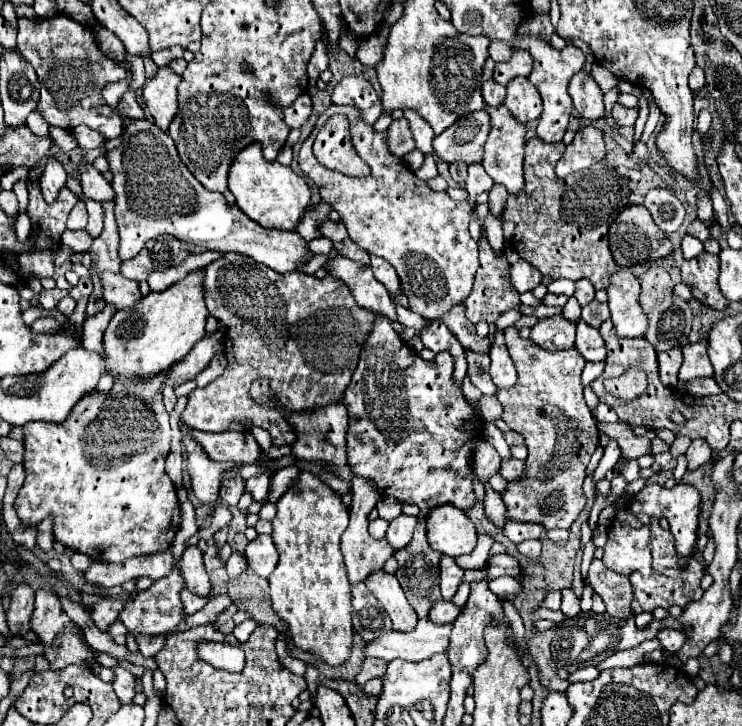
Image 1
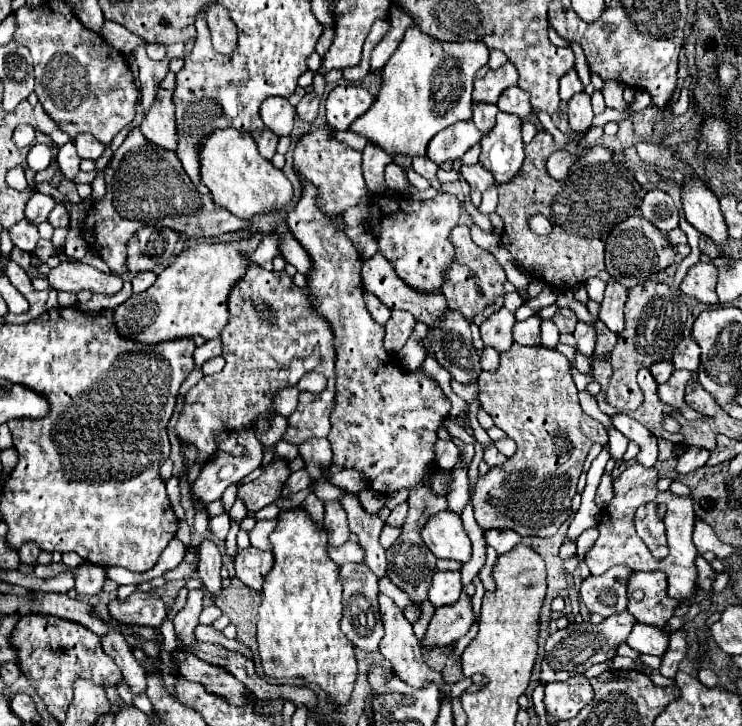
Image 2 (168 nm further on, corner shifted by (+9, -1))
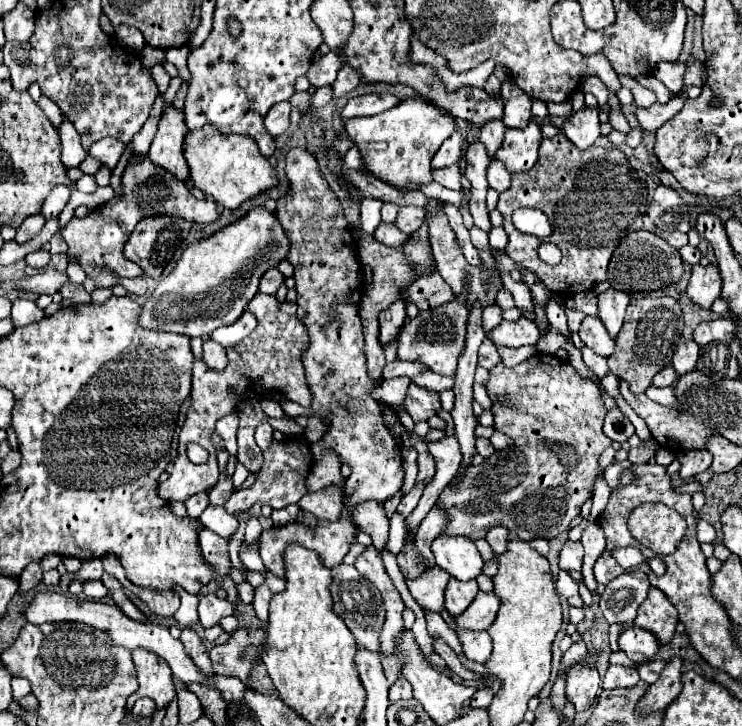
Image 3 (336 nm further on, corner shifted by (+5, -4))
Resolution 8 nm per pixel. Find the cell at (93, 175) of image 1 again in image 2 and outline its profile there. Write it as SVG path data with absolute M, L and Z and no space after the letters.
M67 142L67 144L63 144L63 146L59 148L57 164L59 164L61 174L63 174L65 180L75 178L75 174L79 172L79 162L81 162L81 158L79 158L79 154L77 154L73 142Z

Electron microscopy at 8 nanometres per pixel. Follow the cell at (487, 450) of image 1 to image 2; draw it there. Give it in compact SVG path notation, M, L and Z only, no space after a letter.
M447 418L445 424L441 424L441 426L447 428L447 432L449 432L453 438L459 438L459 440L463 440L463 442L467 442L467 444L473 444L473 442L475 442L475 438L473 438L471 434L467 434L465 428L461 428L453 418Z

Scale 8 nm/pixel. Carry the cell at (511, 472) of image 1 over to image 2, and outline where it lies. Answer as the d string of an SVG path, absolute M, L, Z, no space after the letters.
M489 444L487 448L485 448L485 462L489 464L489 466L497 466L497 464L503 464L507 458L493 446L493 444Z

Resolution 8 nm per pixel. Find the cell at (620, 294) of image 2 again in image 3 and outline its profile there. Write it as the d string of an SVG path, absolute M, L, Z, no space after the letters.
M609 287L605 293L599 295L599 319L603 321L611 337L617 337L617 333L621 331L627 305L629 305L629 295L613 287Z

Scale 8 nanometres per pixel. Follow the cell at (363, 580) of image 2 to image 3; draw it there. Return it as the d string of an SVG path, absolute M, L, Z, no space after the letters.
M337 565L331 569L331 575L333 575L331 593L333 593L335 613L341 615L341 619L345 621L345 625L349 627L361 649L379 653L381 651L379 635L381 635L381 625L385 623L385 607L381 595L377 593L377 587L371 581L365 581L365 577L361 577L361 573L353 565Z

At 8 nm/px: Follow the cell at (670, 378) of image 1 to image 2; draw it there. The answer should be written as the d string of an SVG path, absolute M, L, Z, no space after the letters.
M657 362L649 368L649 372L653 374L653 378L657 380L657 384L663 384L669 380L671 372L673 372L673 364L671 362Z

